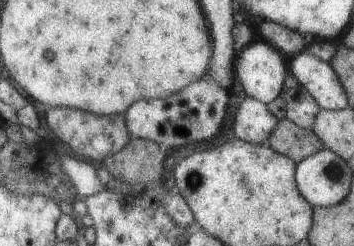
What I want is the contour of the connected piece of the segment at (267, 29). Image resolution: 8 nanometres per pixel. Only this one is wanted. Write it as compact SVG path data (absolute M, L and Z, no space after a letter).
M264 19L258 24L258 30L266 43L269 43L287 58L297 56L307 48L304 35L274 22Z

